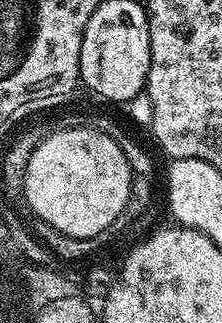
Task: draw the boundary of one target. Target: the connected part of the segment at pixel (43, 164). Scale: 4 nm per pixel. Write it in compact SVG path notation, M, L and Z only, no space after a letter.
M92 126L82 128L61 127L60 132L44 135L29 158L27 172L23 176L23 193L26 204L36 217L62 235L75 239L103 236L106 228L114 225L115 219L125 210L129 198L132 161L122 153L121 146L103 132Z

